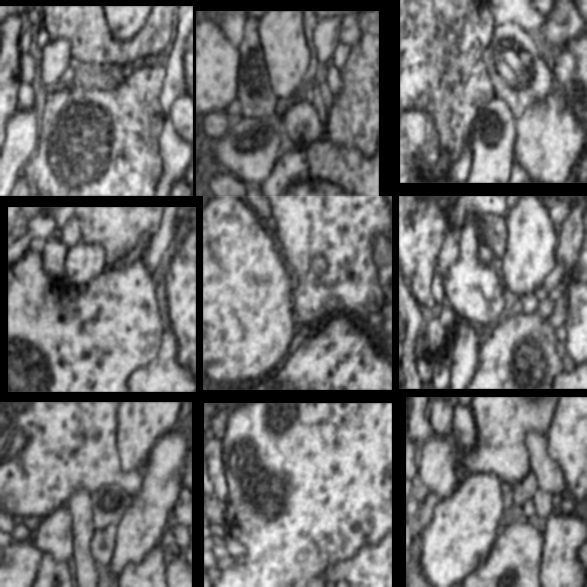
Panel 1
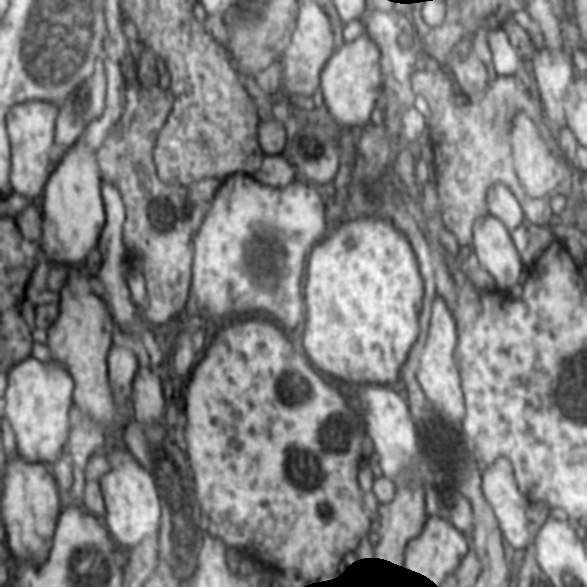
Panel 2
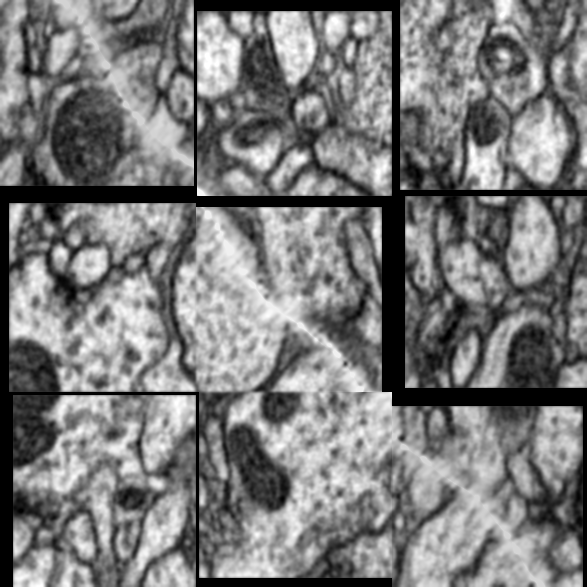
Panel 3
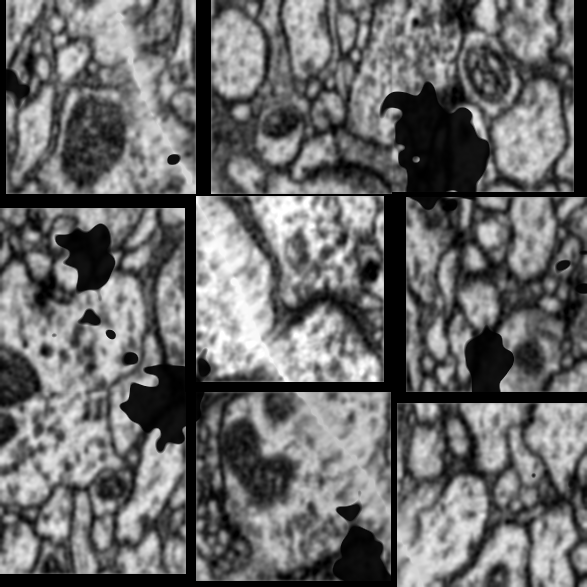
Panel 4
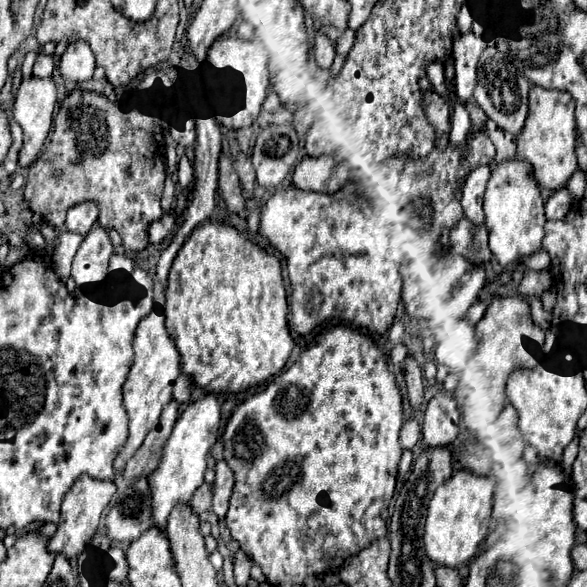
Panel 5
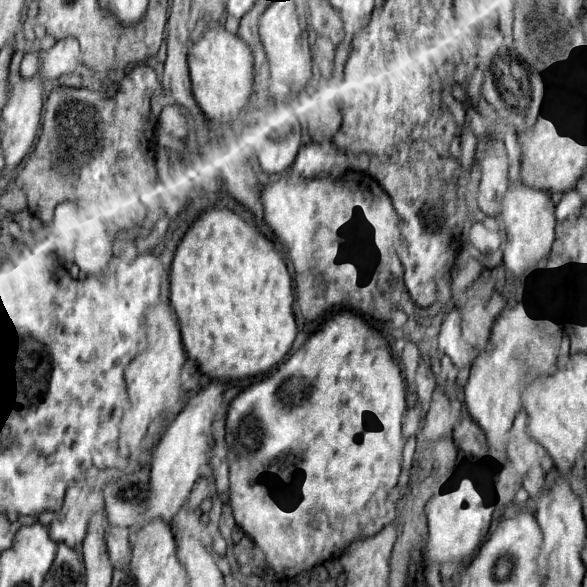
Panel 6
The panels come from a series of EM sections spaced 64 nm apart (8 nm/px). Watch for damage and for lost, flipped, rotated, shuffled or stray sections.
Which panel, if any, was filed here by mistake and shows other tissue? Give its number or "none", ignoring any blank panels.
none

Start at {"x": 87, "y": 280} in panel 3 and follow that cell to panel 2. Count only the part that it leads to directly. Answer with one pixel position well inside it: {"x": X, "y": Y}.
{"x": 493, "y": 248}

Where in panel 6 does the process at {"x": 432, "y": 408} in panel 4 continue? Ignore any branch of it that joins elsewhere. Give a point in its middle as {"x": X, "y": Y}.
{"x": 426, "y": 388}

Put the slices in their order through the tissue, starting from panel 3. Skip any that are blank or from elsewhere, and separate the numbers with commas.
3, 1, 4, 6, 5, 2

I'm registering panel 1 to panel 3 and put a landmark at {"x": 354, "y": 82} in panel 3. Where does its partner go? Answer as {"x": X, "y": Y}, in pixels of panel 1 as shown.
{"x": 346, "y": 89}

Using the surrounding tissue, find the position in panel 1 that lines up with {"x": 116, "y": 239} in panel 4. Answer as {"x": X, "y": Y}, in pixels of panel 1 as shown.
{"x": 132, "y": 232}

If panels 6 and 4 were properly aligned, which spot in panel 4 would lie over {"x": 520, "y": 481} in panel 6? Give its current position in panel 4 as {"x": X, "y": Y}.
{"x": 513, "y": 491}

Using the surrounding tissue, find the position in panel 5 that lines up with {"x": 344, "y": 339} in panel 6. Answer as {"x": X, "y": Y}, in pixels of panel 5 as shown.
{"x": 340, "y": 352}

